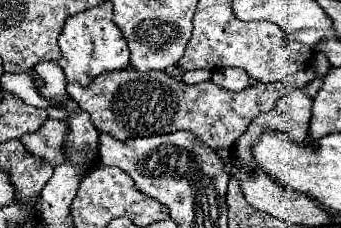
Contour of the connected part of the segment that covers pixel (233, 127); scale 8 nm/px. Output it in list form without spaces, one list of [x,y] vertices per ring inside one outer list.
[[[311,63],[307,68],[287,76],[285,80],[267,84],[255,82],[241,92],[223,90],[213,82],[189,86],[175,76],[169,76],[167,72],[139,72],[135,68],[105,72],[85,88],[79,84],[67,84],[67,92],[91,116],[97,132],[105,132],[115,140],[189,130],[197,134],[207,146],[221,150],[231,148],[233,142],[247,130],[249,122],[255,116],[269,112],[281,96],[289,94],[293,88],[303,88],[305,84],[309,84],[315,78],[312,65]]]

